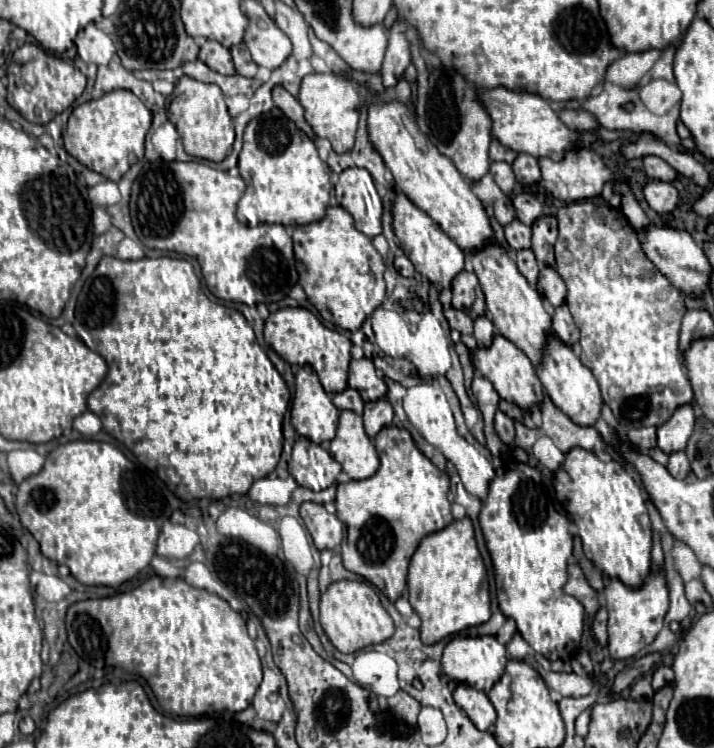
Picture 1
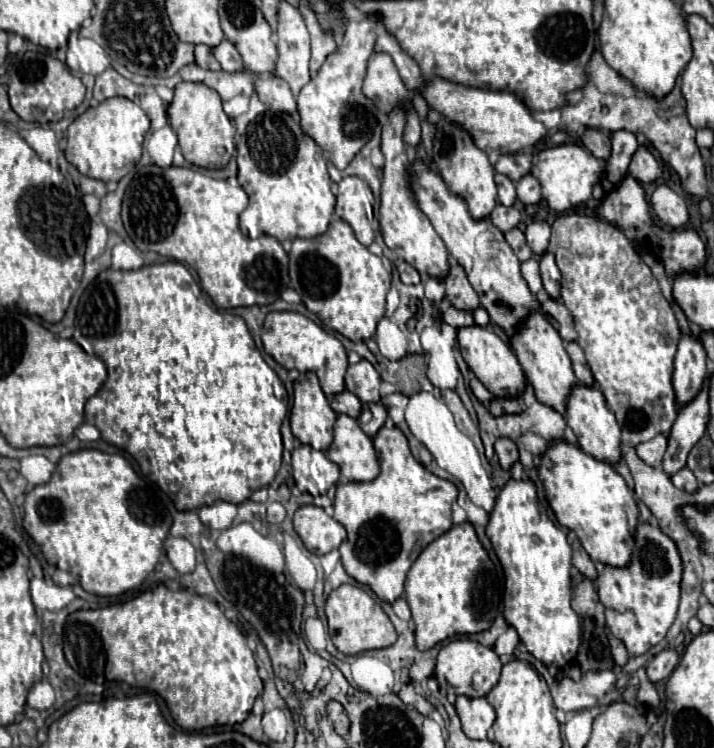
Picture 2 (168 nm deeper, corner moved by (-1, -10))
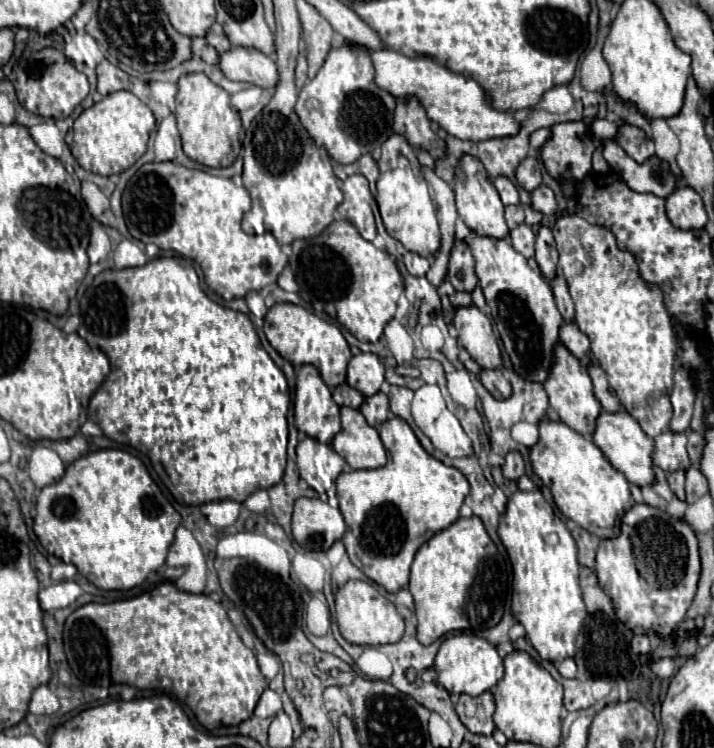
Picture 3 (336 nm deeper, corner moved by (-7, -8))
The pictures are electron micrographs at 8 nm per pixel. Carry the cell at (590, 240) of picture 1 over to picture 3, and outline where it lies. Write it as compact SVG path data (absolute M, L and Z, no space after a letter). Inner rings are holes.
M572 214L560 216L552 234L576 306L578 328L590 338L592 354L608 374L608 382L622 406L650 438L656 438L668 430L672 418L670 392L678 348L662 292L656 286L650 288L640 278L634 256L618 250L616 238L608 228L588 224L584 218Z

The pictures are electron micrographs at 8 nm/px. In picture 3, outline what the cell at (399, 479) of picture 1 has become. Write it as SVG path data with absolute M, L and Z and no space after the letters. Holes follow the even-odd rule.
M396 416L388 418L386 422L380 424L378 430L386 446L386 452L390 454L392 460L388 460L386 466L376 468L376 470L350 470L350 472L342 472L336 478L340 512L346 520L346 534L342 542L356 568L360 568L370 580L384 586L388 592L398 592L400 588L408 586L410 564L414 560L416 550L426 540L430 540L436 532L448 528L458 518L460 506L466 494L470 492L470 486L464 474L460 474L460 470L432 458L422 448L416 434L402 418L396 418Z

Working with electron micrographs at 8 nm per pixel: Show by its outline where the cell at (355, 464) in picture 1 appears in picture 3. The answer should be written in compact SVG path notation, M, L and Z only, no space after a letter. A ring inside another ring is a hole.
M342 406L340 416L342 430L332 438L332 448L350 464L352 470L382 468L386 464L386 450L378 430L366 422L360 410Z

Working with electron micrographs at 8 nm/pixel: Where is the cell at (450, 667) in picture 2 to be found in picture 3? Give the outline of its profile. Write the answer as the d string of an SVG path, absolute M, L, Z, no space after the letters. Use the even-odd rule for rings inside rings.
M463 631L451 635L442 642L434 658L434 670L436 670L438 684L442 684L448 692L454 692L454 694L466 692L470 696L478 696L490 690L504 676L502 658L498 656L496 648L488 640L478 638L475 633Z

